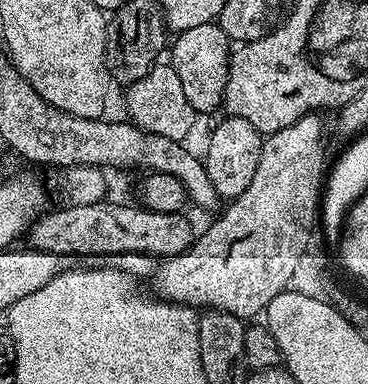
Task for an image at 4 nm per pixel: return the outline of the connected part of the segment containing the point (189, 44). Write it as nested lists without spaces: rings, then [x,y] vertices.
[[[218,22],[185,29],[178,32],[174,38],[175,44],[172,42],[169,47],[169,53],[171,51],[169,66],[177,73],[189,105],[193,105],[193,109],[200,116],[220,110],[223,107],[225,85],[231,68],[232,40],[223,32]]]

